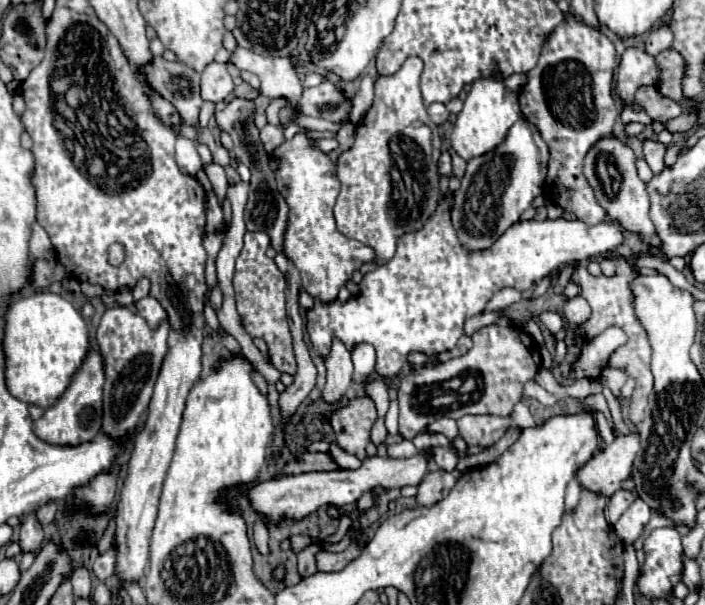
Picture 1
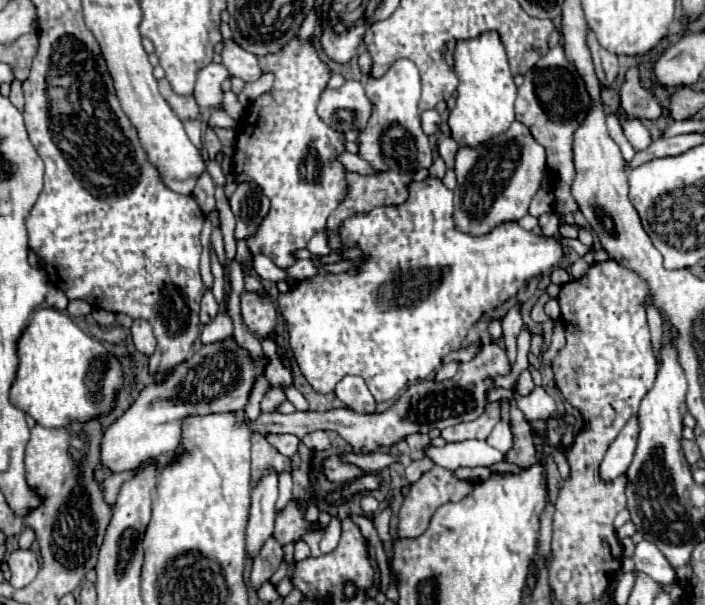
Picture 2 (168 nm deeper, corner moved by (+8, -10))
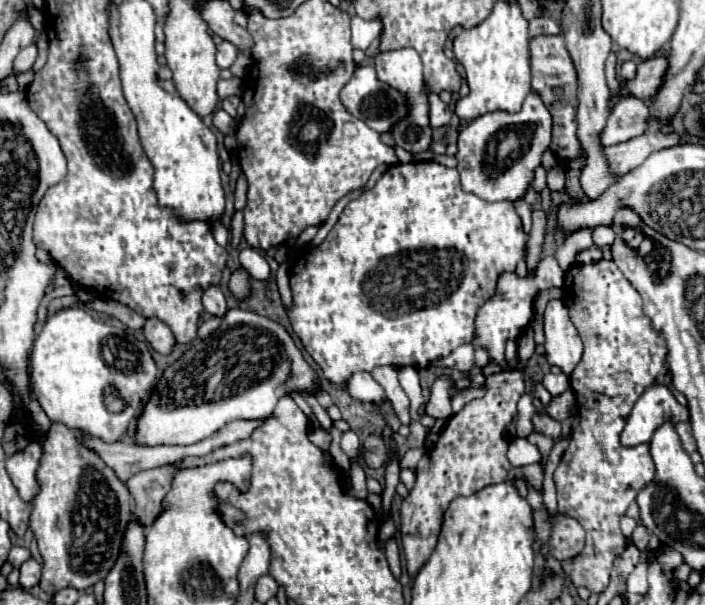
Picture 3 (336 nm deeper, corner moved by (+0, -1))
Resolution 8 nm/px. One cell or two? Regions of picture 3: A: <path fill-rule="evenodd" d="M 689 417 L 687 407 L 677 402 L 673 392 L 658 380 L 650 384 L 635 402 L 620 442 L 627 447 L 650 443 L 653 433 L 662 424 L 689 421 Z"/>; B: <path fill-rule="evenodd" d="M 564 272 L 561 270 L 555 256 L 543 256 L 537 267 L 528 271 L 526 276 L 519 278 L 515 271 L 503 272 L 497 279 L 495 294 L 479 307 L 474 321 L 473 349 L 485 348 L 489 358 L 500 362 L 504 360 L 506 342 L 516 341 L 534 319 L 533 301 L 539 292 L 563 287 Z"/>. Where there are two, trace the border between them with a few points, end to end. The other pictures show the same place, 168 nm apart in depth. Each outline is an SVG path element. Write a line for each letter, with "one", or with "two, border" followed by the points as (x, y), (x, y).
A: one
B: one

